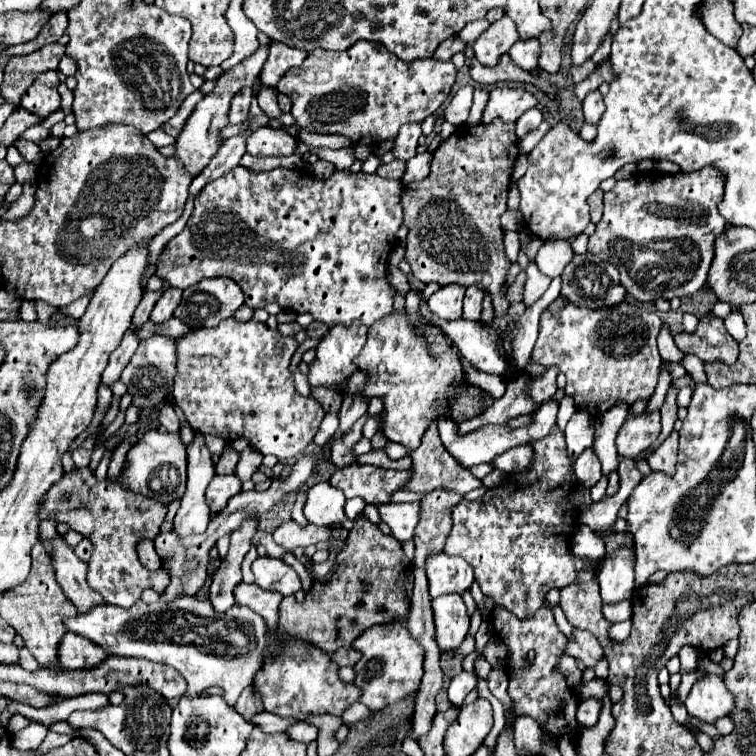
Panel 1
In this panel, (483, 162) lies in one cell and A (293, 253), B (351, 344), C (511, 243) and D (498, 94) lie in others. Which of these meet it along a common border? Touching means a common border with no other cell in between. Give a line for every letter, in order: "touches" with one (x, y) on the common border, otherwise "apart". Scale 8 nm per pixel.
A: touches (402, 205)
B: apart
C: touches (504, 248)
D: touches (496, 119)

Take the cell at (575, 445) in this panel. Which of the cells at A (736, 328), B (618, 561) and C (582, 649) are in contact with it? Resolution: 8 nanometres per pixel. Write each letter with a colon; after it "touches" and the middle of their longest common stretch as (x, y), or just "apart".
A: apart
B: apart
C: apart

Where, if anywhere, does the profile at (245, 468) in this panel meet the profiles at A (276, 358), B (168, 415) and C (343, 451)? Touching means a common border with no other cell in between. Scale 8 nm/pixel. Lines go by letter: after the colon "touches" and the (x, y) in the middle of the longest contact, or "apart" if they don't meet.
A: touches (257, 450)
B: apart
C: apart

